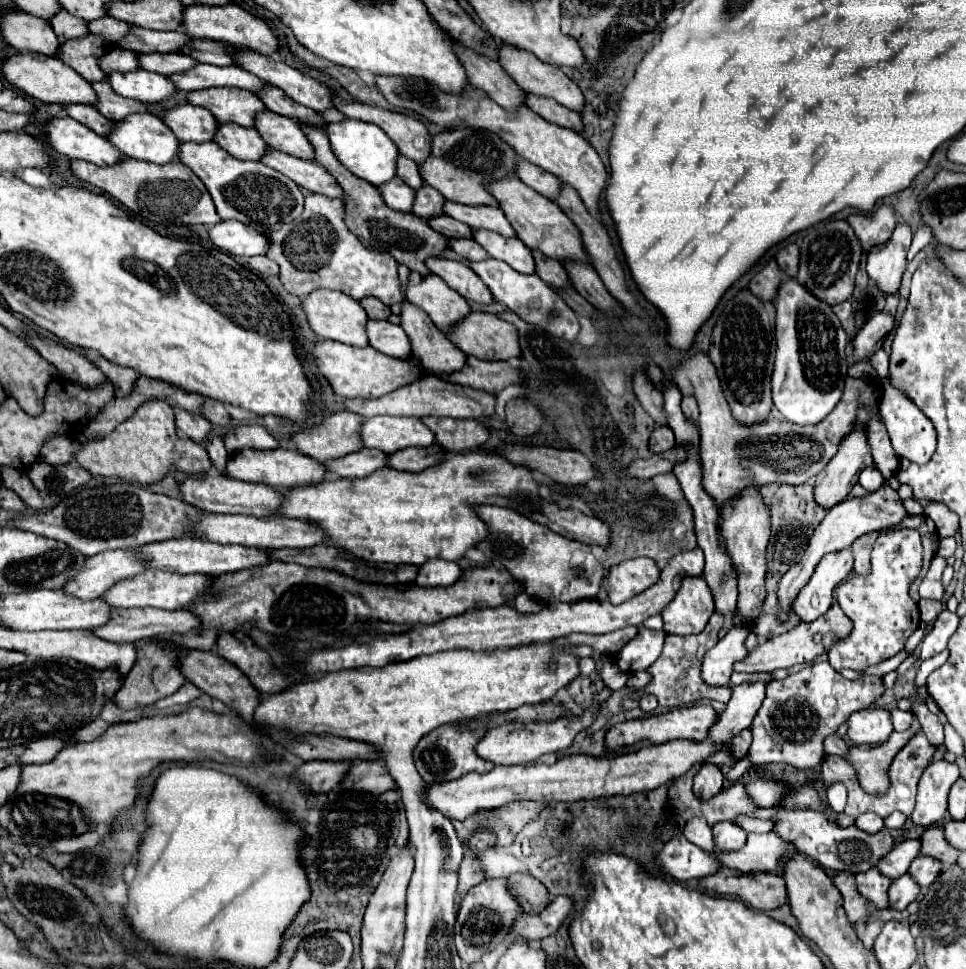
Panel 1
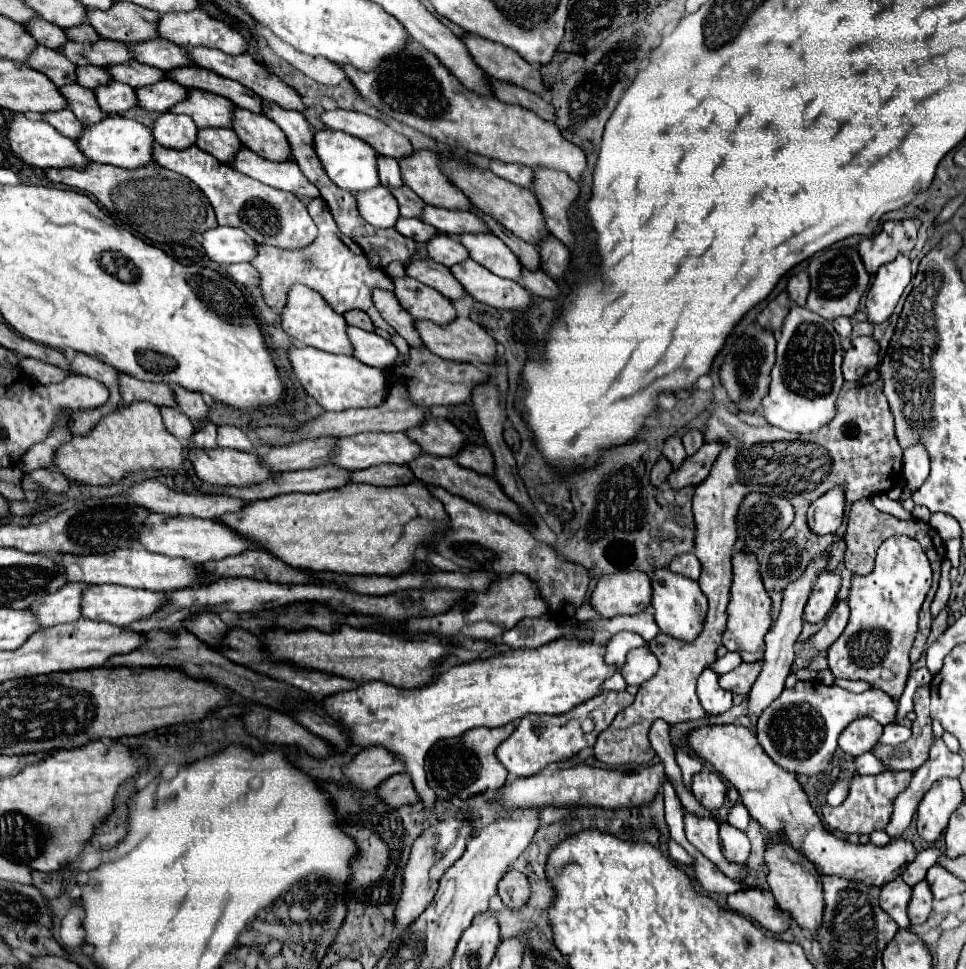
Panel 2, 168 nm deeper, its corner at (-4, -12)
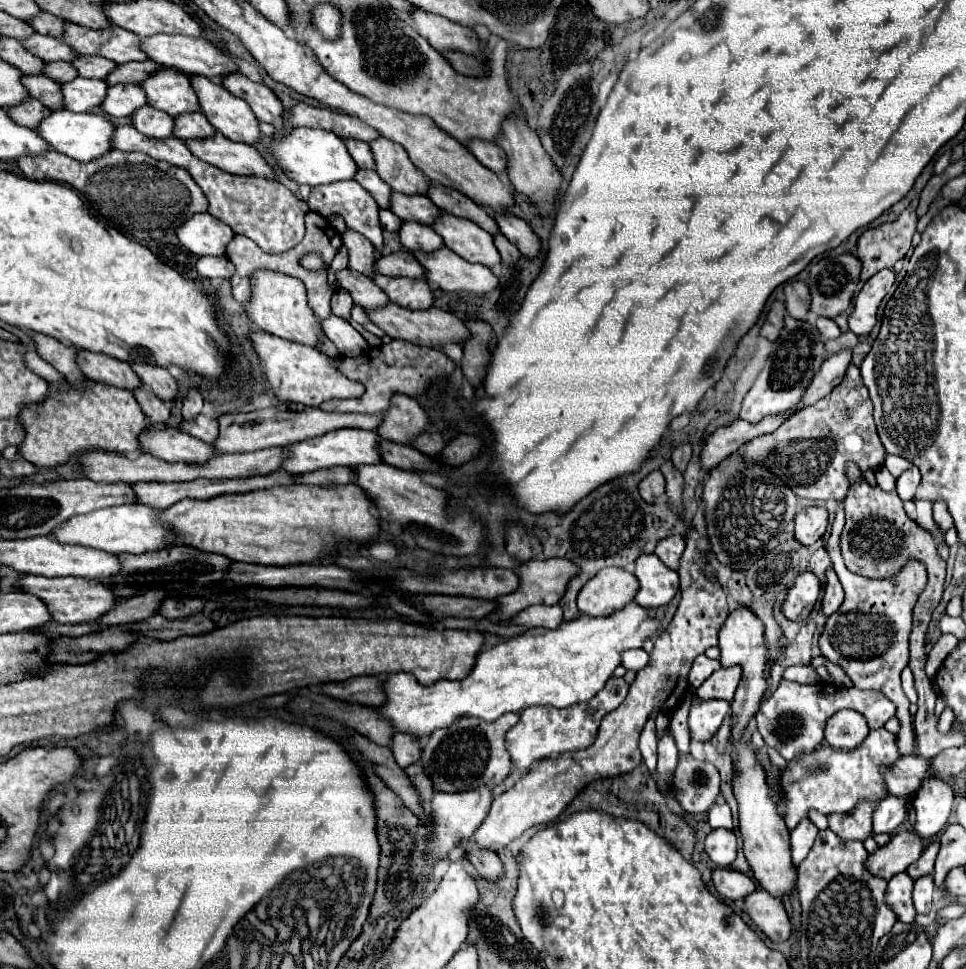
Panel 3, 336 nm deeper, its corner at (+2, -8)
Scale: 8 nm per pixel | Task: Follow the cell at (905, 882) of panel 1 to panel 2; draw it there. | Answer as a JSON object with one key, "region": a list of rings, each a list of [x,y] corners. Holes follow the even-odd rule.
{"region":[[[922,880],[912,888],[912,898],[908,902],[908,918],[910,918],[910,922],[912,924],[926,922],[926,918],[930,914],[930,908],[932,908],[932,892],[930,892],[928,882]]]}

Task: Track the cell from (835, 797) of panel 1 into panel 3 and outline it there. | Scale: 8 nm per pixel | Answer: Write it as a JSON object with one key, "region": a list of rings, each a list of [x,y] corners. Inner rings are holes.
{"region":[[[886,728],[870,730],[866,740],[852,748],[818,748],[810,754],[800,754],[790,760],[786,768],[780,770],[778,788],[784,798],[784,806],[780,806],[780,816],[784,818],[788,830],[794,830],[804,818],[810,818],[810,812],[820,814],[850,814],[860,802],[878,804],[888,794],[888,786],[884,780],[884,770],[892,766],[900,758],[896,748],[896,736]]]}

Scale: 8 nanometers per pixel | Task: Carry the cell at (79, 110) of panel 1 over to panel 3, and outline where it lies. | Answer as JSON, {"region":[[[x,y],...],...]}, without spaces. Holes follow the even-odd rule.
{"region":[[[26,98],[26,102],[20,102],[18,106],[10,106],[6,112],[14,122],[20,122],[20,126],[26,128],[36,128],[38,122],[50,114],[50,110],[42,106],[42,102],[38,102],[36,98]]]}

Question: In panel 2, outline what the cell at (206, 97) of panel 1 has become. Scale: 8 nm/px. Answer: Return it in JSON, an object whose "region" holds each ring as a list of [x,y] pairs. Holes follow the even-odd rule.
{"region":[[[192,88],[192,94],[170,108],[174,114],[190,116],[198,128],[232,128],[232,110],[234,102],[218,94]]]}

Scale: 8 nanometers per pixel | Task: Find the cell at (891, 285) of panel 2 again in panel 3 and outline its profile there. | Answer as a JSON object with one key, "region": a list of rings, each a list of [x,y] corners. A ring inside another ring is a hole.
{"region":[[[886,268],[878,274],[874,274],[874,278],[870,278],[864,288],[858,292],[856,300],[854,300],[854,310],[848,318],[848,326],[856,336],[866,336],[870,334],[870,330],[876,324],[876,310],[882,302],[882,298],[886,296],[886,292],[890,290],[890,286],[894,284],[894,270]]]}

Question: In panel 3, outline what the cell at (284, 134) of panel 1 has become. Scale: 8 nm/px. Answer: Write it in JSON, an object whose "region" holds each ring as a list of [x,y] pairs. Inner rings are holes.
{"region":[[[190,76],[190,86],[194,86],[194,92],[198,94],[202,114],[210,120],[210,124],[216,128],[216,132],[224,134],[228,140],[234,142],[244,142],[244,144],[256,144],[260,140],[260,130],[258,130],[258,120],[250,106],[242,102],[238,96],[230,94],[218,80],[210,80],[206,76]]]}

